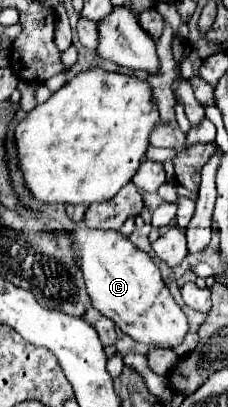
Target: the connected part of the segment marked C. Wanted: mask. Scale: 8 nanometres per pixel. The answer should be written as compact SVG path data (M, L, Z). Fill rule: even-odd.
M81 224L81 228L69 232L69 236L73 238L73 252L85 274L85 284L89 296L93 298L93 306L97 306L103 316L113 320L121 332L141 344L175 348L183 342L189 332L187 316L169 294L161 280L159 268L147 254L137 258L113 258L125 254L125 250L121 250L123 247L135 247L128 238L113 230L89 230L85 224Z

